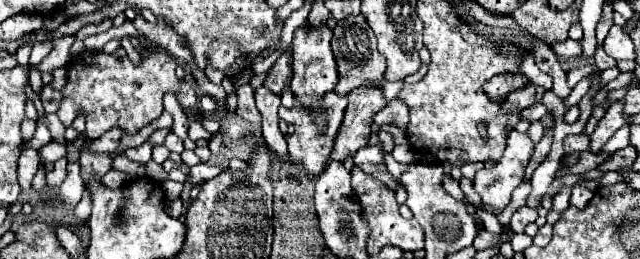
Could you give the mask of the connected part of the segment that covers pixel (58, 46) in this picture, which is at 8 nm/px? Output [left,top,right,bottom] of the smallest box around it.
[37,35,75,73]

